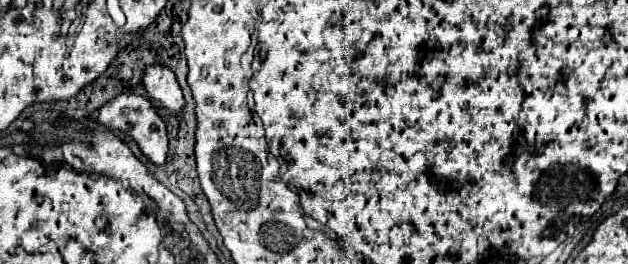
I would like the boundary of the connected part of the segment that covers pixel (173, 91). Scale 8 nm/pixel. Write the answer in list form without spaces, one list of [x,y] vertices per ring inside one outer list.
[[[148,66],[144,72],[144,88],[150,98],[158,100],[166,110],[180,114],[184,108],[184,96],[172,70],[164,66]]]

